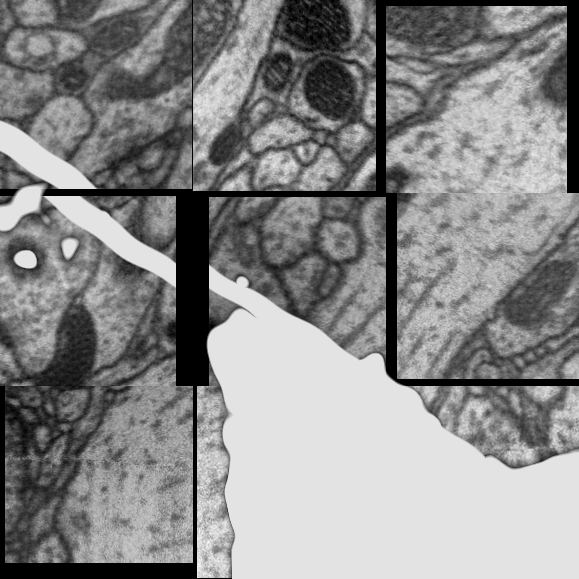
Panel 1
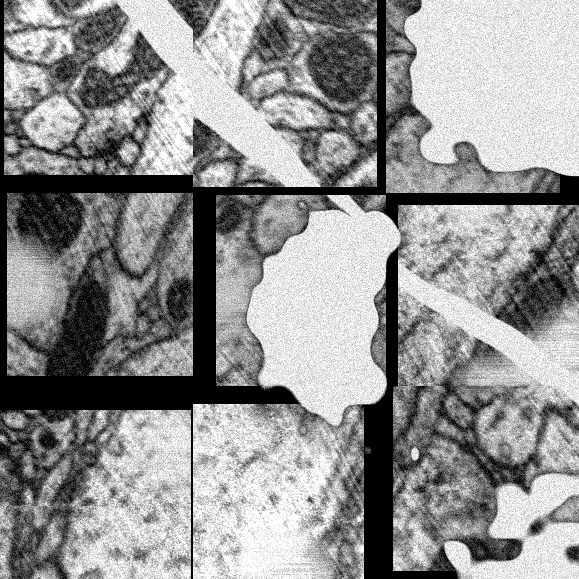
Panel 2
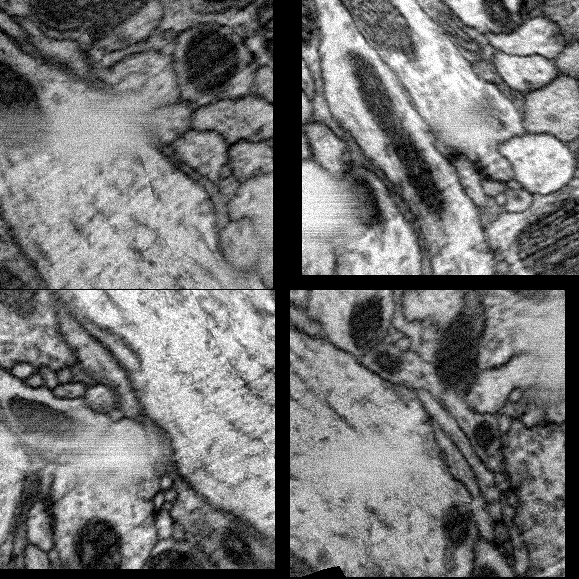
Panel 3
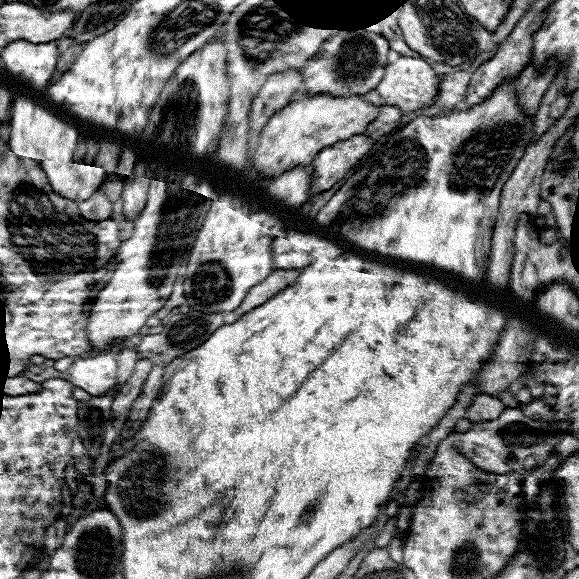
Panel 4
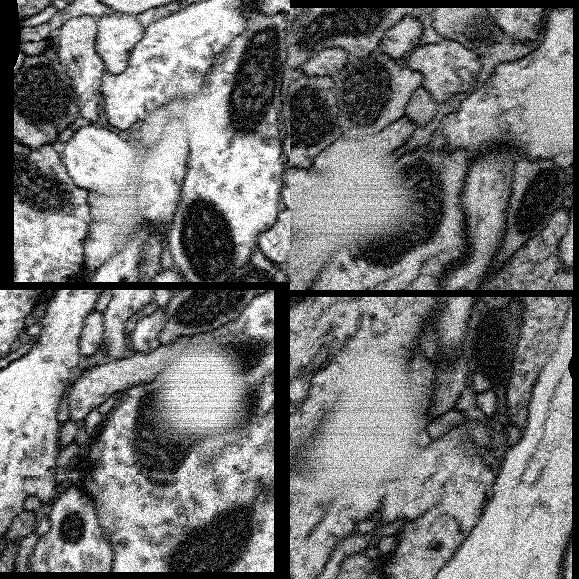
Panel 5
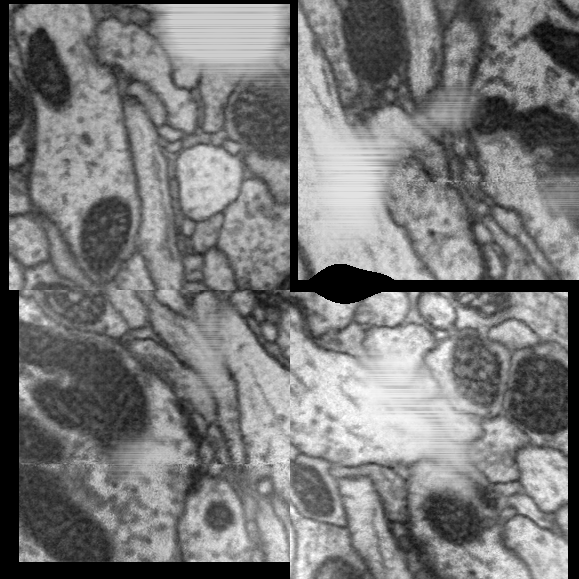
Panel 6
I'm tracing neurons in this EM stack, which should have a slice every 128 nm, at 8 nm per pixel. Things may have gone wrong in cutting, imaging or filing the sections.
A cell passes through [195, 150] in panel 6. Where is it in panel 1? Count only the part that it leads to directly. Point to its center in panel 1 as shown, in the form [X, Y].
[57, 130]

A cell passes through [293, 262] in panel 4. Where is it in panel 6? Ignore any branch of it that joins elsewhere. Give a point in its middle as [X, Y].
[22, 236]

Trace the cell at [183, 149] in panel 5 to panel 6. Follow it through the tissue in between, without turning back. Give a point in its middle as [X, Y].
[156, 238]

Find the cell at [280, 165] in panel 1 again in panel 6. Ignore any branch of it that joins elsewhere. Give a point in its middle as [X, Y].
[493, 453]

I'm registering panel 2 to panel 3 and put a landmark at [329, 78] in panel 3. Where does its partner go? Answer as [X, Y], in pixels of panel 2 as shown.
[242, 78]

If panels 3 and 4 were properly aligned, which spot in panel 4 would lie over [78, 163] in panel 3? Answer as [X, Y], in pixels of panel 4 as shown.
[432, 184]

